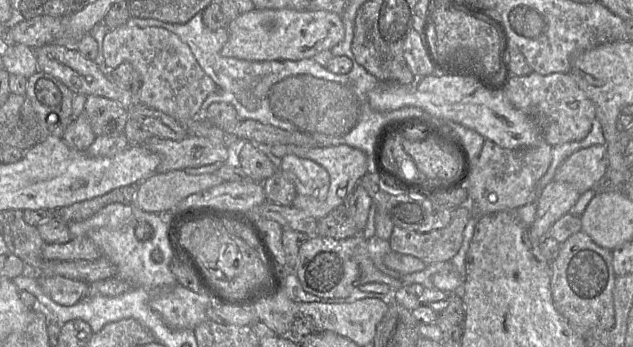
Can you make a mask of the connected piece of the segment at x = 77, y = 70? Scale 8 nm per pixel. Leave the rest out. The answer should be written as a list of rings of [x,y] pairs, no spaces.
[[[47,43],[33,49],[38,70],[54,76],[65,84],[74,94],[83,94],[85,96],[96,95],[110,98],[117,101],[125,109],[140,103],[137,95],[121,89],[111,81],[105,66],[101,68],[95,60],[87,59],[78,50],[68,49],[54,43]]]

